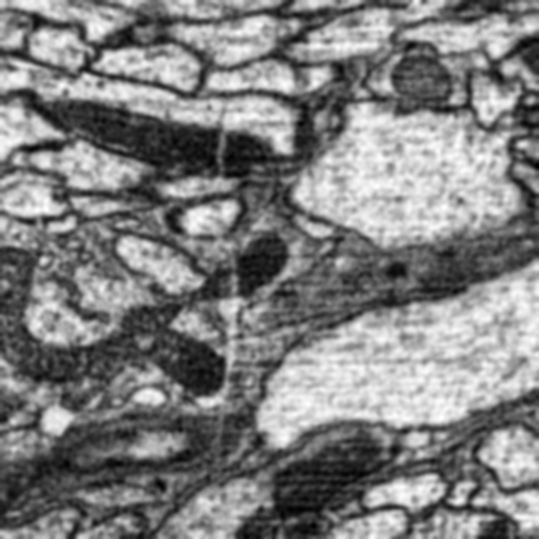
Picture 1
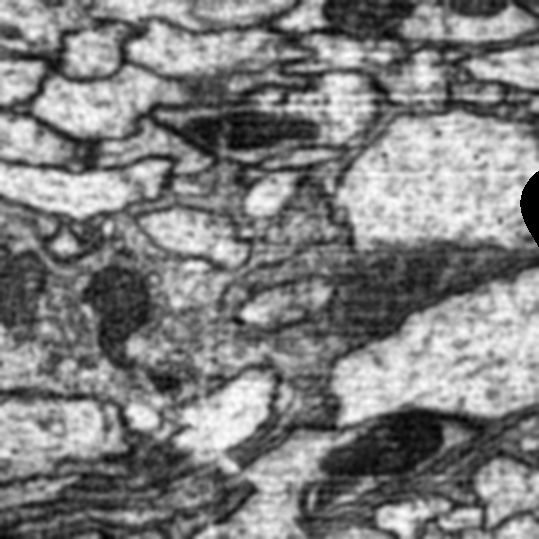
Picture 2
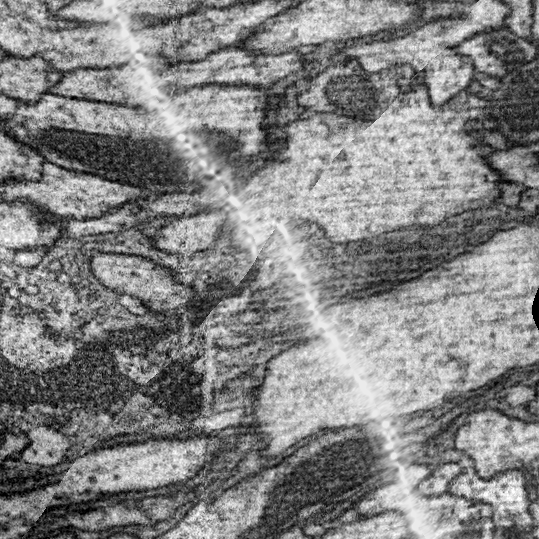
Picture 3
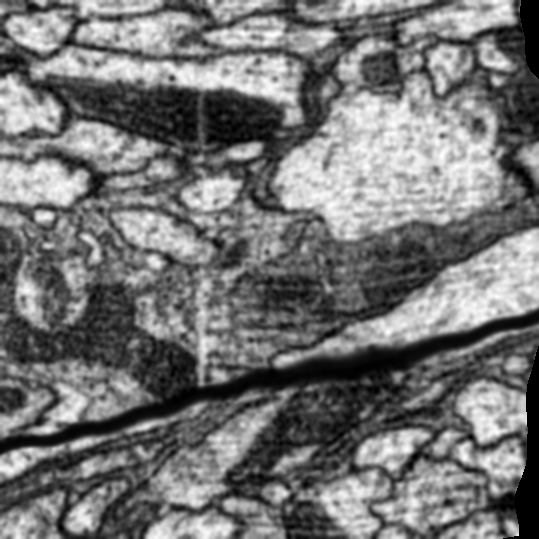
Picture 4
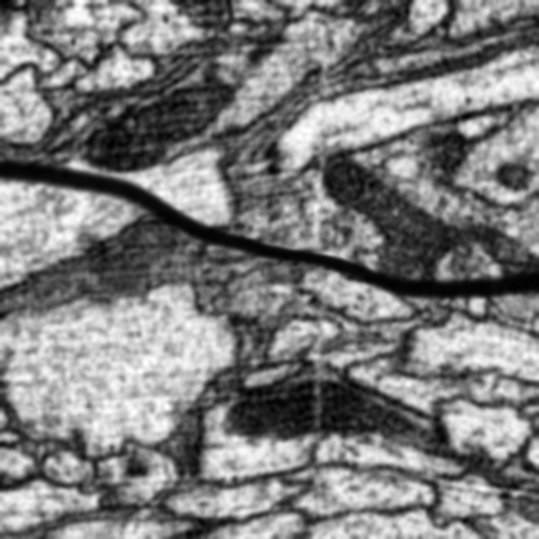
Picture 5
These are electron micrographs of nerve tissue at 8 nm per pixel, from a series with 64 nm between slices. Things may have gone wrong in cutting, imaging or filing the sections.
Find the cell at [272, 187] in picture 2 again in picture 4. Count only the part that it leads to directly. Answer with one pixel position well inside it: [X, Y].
[217, 193]

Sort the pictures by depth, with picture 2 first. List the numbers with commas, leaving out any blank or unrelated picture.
2, 5, 4, 3, 1

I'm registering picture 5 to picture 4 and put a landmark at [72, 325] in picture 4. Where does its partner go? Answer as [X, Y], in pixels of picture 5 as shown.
[445, 252]

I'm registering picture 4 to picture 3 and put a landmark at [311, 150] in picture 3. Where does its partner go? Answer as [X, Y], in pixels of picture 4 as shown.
[338, 124]

